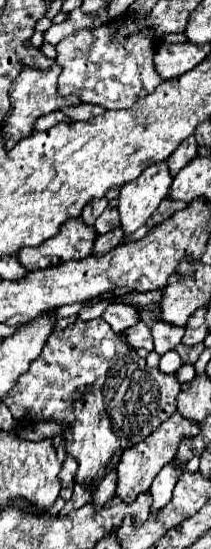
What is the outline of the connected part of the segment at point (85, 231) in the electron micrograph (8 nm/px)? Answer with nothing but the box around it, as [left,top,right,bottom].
[18,219,96,269]

